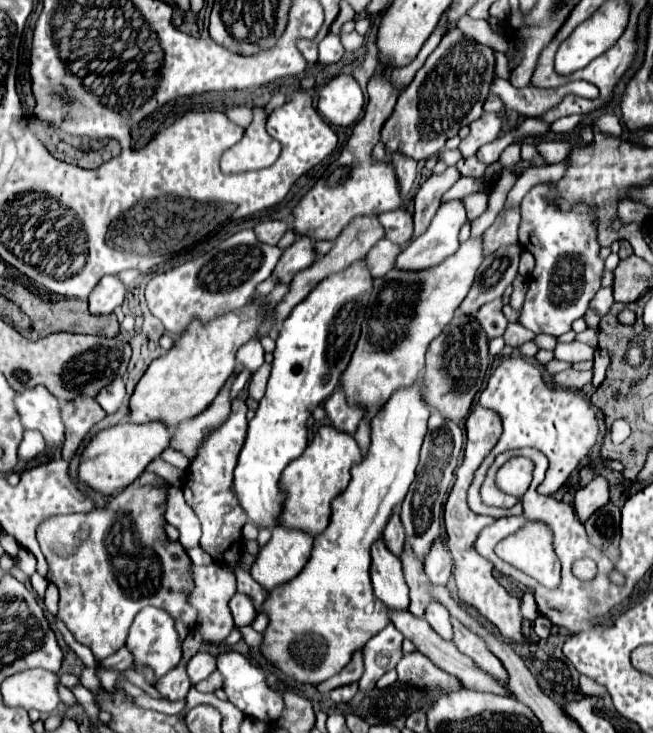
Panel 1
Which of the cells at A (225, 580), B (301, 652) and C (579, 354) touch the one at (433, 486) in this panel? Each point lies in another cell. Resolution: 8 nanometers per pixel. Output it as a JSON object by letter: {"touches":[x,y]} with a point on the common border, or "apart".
{"A":"apart","B":{"touches":[418,461]},"C":"apart"}

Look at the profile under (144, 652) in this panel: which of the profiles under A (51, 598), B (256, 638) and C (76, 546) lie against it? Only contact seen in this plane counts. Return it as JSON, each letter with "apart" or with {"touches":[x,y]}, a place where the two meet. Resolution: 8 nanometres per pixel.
{"A":"apart","B":"apart","C":{"touches":[160,608]}}

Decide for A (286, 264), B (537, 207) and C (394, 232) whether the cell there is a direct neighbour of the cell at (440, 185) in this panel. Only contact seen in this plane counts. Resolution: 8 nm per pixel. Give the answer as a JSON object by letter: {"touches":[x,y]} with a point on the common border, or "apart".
{"A":"apart","B":"apart","C":{"touches":[413,226]}}

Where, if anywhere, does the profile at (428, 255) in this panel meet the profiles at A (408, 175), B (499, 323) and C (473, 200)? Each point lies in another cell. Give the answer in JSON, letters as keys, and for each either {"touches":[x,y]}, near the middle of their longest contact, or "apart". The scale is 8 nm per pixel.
{"A":"apart","B":"apart","C":{"touches":[464,209]}}

